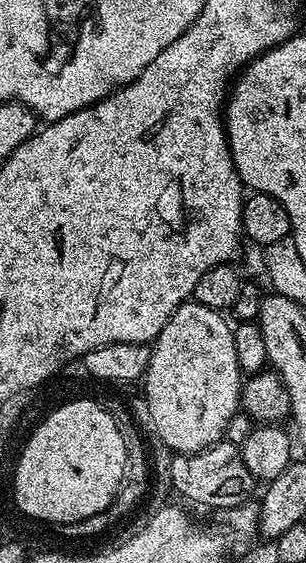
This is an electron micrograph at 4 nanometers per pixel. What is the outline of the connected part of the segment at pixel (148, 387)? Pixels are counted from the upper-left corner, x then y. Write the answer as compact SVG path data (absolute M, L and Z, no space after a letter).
M195 301L182 302L167 320L163 332L151 346L149 373L143 379L145 406L153 421L153 430L173 454L194 454L206 450L225 438L231 416L239 413L243 371L235 356L233 326L225 323L226 315Z

